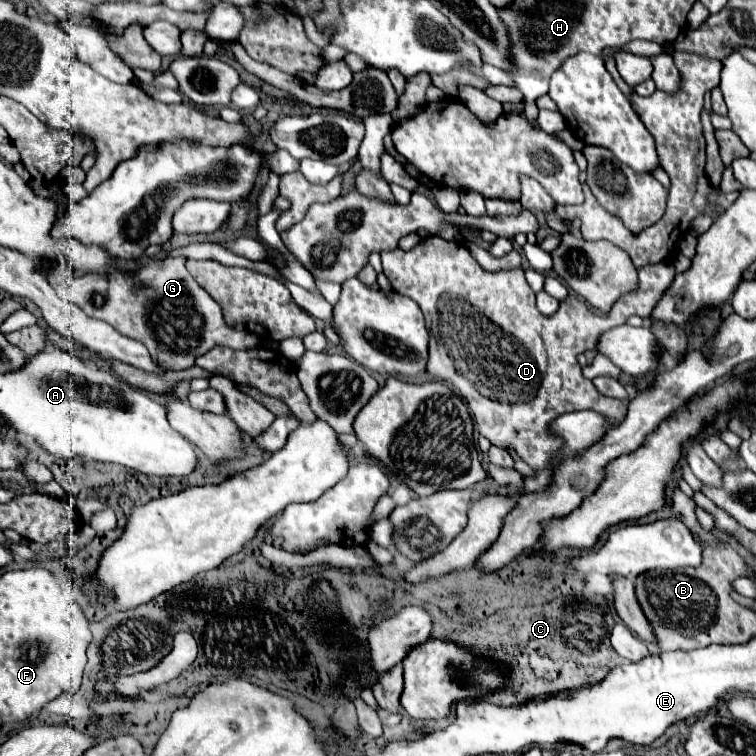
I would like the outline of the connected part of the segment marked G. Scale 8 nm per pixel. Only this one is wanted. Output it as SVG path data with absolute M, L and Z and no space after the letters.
M179 255L143 265L135 277L147 283L147 289L139 293L133 291L133 279L117 273L109 279L99 275L69 275L67 285L57 283L54 289L59 297L79 305L89 317L101 319L115 327L121 335L141 341L163 369L189 369L199 355L216 345L234 350L256 347L259 343L256 335L227 327L219 303L213 301L207 291L199 289L197 281L185 269L185 261L187 259Z

